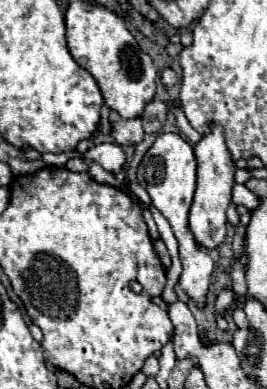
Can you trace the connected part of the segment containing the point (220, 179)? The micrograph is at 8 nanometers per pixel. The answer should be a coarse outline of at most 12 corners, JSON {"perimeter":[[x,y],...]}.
{"perimeter":[[221,125],[193,149],[197,189],[189,229],[201,247],[227,235],[235,163]]}

